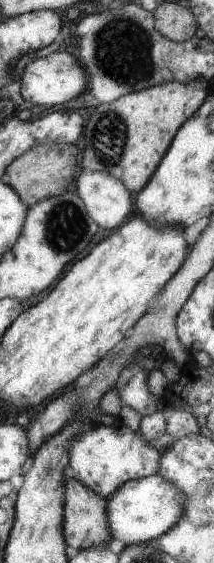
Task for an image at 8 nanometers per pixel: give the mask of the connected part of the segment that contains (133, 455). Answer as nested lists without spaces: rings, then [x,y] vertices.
[[[119,420],[111,427],[101,423],[94,425],[92,430],[72,441],[69,454],[69,474],[106,499],[128,481],[157,474],[162,457],[162,453],[146,438],[120,423]]]

